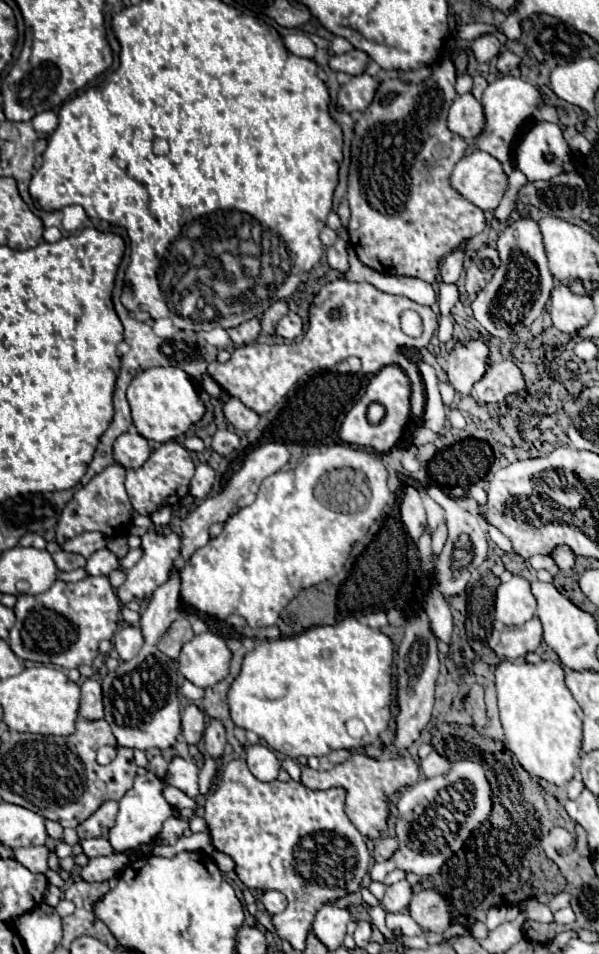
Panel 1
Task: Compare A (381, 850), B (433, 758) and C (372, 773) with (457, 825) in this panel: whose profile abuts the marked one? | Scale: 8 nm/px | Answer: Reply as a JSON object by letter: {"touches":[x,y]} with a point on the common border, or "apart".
{"A":{"touches":[391,856]},"B":{"touches":[436,775]},"C":{"touches":[408,786]}}

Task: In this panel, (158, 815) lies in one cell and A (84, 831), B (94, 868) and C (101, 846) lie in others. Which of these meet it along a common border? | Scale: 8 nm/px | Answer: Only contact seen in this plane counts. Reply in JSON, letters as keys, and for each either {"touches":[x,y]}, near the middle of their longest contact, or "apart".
{"A":{"touches":[115,818]},"B":{"touches":[123,852]},"C":{"touches":[110,844]}}

